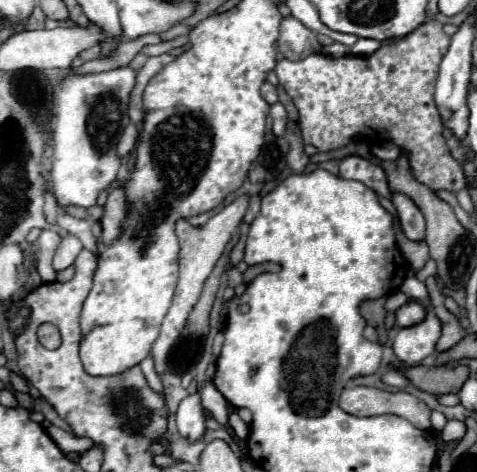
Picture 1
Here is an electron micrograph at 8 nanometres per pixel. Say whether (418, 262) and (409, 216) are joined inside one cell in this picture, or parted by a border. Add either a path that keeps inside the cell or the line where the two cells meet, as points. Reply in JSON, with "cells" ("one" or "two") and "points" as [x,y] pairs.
{"cells":"two","points":[[400,227],[401,231],[403,231],[403,233],[406,235],[406,238],[409,238],[413,241],[425,241]]}

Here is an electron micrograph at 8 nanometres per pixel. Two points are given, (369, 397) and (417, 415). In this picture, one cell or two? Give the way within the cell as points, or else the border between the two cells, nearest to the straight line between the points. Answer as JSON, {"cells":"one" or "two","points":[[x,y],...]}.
{"cells":"one","points":[[393,406]]}

